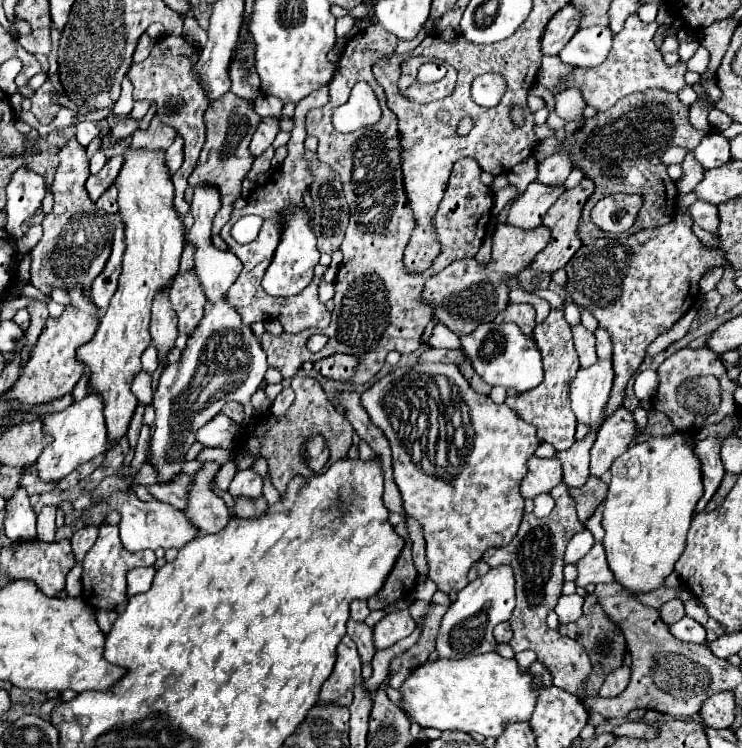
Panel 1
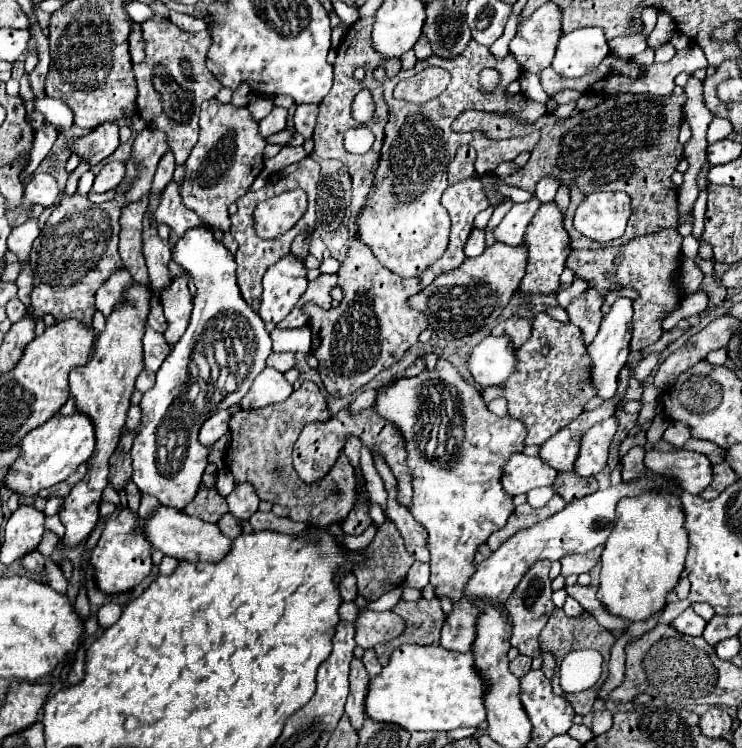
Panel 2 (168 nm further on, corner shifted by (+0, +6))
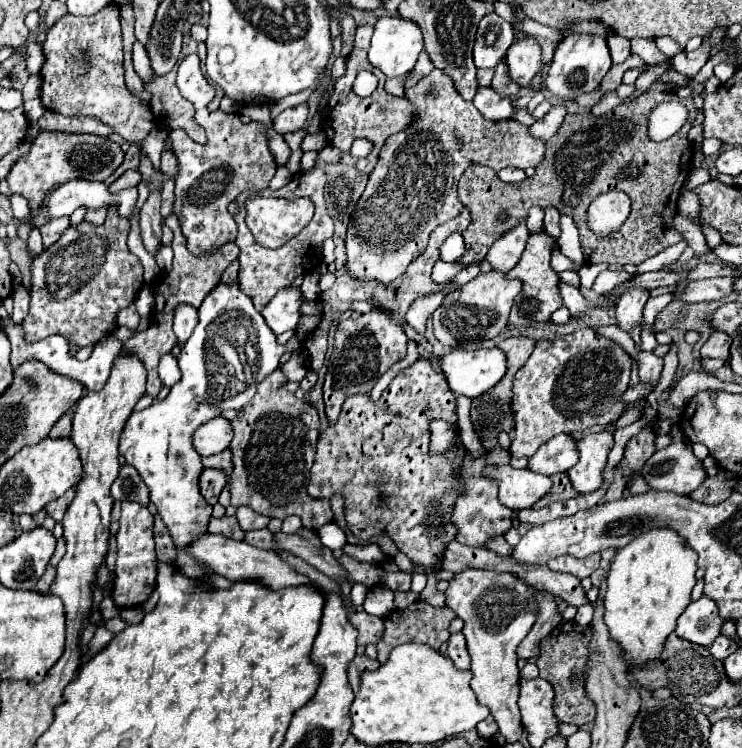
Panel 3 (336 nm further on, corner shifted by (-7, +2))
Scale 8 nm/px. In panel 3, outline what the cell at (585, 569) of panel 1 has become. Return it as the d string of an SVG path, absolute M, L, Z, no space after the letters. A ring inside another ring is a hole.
M592 554L586 558L574 558L574 556L558 556L558 558L550 558L548 560L548 568L556 570L556 572L568 572L574 574L576 578L586 578L590 576L600 562L600 554Z

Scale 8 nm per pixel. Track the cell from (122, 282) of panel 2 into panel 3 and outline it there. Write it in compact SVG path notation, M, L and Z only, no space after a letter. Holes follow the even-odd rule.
M130 304L128 308L124 308L124 310L120 312L120 316L118 316L118 326L126 326L126 328L130 328L130 330L134 330L134 332L136 332L136 328L138 328L138 322L140 322L140 314L136 312L134 304Z

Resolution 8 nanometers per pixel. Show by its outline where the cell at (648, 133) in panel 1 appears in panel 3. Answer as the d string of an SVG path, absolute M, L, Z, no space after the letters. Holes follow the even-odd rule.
M648 90L644 94L638 96L638 100L634 102L626 102L620 104L618 108L614 108L612 112L608 112L606 116L594 116L594 114L566 114L560 130L546 142L546 154L542 158L542 162L536 166L536 172L532 178L522 180L520 184L504 184L496 172L492 172L490 168L484 168L480 164L474 164L472 168L468 168L468 172L464 172L464 176L460 178L458 184L458 196L464 202L464 206L470 210L470 226L462 232L464 236L464 246L466 252L462 258L458 258L456 262L462 264L464 268L468 268L474 262L482 262L486 252L490 250L490 246L506 232L510 232L514 226L518 226L522 220L528 218L528 210L532 206L540 206L542 210L554 206L560 214L566 214L570 218L574 218L574 224L580 232L580 244L582 244L582 252L588 264L640 264L646 258L662 252L664 248L676 244L682 240L682 236L672 228L672 218L676 214L676 202L680 196L680 190L684 186L684 180L688 176L690 170L690 160L692 160L692 146L688 142L688 130L692 128L692 122L696 118L696 106L692 98L678 98L676 94L666 94L666 92L656 92L656 90ZM666 100L678 100L682 102L688 110L690 110L690 118L684 124L684 128L670 138L668 142L650 142L648 140L648 114L652 112L652 108L656 108L660 102ZM610 190L620 190L624 194L630 196L632 200L632 210L628 220L622 224L622 228L608 236L608 238L600 238L596 236L592 230L588 230L586 224L586 212L588 212L588 204ZM498 212L508 212L508 220L500 222L496 216Z

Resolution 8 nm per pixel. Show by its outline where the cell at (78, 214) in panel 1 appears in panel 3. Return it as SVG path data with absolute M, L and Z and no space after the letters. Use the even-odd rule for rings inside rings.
M107 214L102 226L90 226L88 222L82 222L78 226L68 228L62 238L46 248L34 262L32 262L32 288L30 288L30 312L26 320L22 322L22 328L28 336L28 340L38 342L42 338L48 338L52 334L60 334L70 344L70 354L74 356L82 346L94 346L102 338L110 336L118 324L116 314L130 306L140 292L144 280L142 280L142 264L140 260L130 254L126 236L130 232L130 222L127 218L116 214Z

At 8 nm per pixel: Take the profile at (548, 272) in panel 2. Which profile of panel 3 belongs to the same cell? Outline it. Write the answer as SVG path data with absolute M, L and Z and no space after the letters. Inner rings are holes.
M544 230L530 234L526 250L520 258L520 262L506 274L506 278L516 278L522 282L522 294L516 296L510 318L508 318L508 330L514 328L526 328L528 320L534 322L546 322L550 320L552 312L558 310L562 306L560 294L556 292L556 284L558 284L558 274L550 268L550 254L552 254L552 246L556 244L556 240L552 240L552 236L548 236Z

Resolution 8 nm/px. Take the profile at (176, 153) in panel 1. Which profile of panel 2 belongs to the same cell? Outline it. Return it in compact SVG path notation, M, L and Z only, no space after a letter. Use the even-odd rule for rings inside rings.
M167 150L165 156L159 160L159 166L153 178L153 192L161 192L165 184L169 184L169 180L173 178L173 172L175 172L175 156L171 150Z

